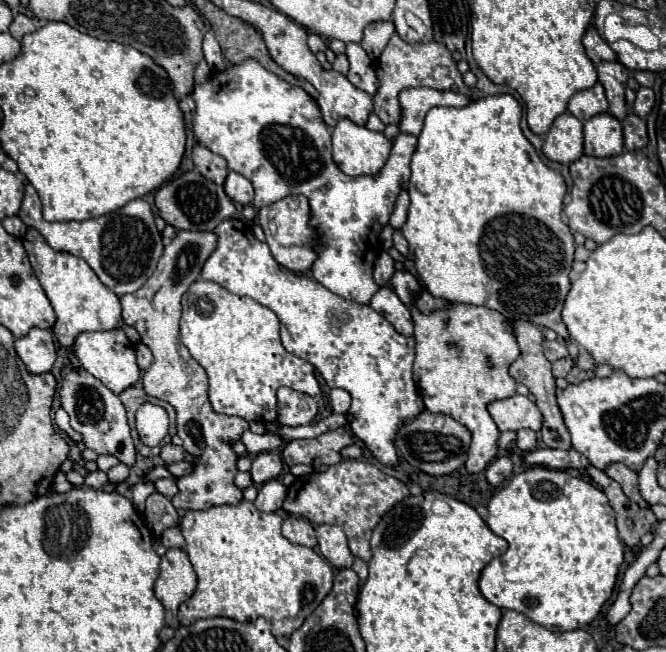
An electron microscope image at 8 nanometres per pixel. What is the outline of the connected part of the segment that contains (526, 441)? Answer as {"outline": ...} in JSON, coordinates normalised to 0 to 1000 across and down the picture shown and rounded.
{"outline":[[[793,656],[781,660],[775,681],[778,681],[778,687],[787,690],[787,693],[802,690],[802,687],[805,687],[805,663],[802,663],[802,660],[793,660]]]}

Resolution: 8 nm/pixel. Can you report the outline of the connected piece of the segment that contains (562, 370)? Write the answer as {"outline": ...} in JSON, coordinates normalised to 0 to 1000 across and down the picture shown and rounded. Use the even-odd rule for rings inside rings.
{"outline":[[[844,549],[844,552],[835,552],[832,558],[829,558],[829,574],[838,580],[838,577],[844,577],[844,580],[850,580],[850,574],[856,571],[856,564],[859,564],[859,549]]]}

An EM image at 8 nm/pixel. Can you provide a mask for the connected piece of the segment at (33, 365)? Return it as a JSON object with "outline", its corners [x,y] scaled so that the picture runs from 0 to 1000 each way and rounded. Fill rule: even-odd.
{"outline":[[[48,503],[36,518],[27,518],[21,531],[45,574],[75,571],[84,552],[84,534],[78,525],[78,512],[72,506]]]}

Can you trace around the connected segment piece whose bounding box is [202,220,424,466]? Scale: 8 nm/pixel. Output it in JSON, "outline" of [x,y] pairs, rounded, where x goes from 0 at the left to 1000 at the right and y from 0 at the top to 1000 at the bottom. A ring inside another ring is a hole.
{"outline":[[[336,337],[324,353],[327,377],[318,393],[309,399],[303,411],[303,426],[330,436],[348,451],[375,454],[387,466],[405,472],[420,491],[420,521],[426,534],[465,555],[474,571],[486,580],[495,595],[514,595],[529,607],[526,629],[520,632],[526,663],[547,678],[547,684],[562,696],[562,702],[577,715],[595,715],[598,693],[592,684],[595,660],[613,647],[613,641],[625,641],[637,629],[637,617],[631,610],[628,592],[619,580],[619,555],[622,555],[622,518],[604,515],[595,503],[553,466],[538,466],[529,460],[517,460],[495,445],[489,445],[480,433],[465,429],[459,420],[435,417],[432,411],[420,408],[399,371],[381,365],[378,353],[360,337]]]}

